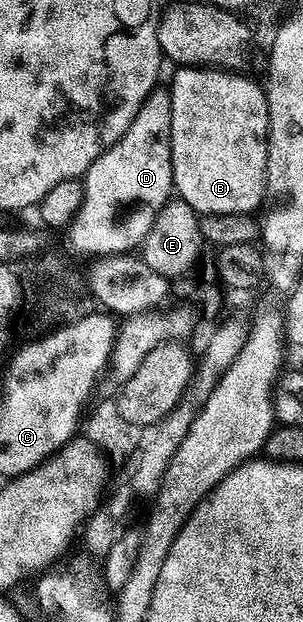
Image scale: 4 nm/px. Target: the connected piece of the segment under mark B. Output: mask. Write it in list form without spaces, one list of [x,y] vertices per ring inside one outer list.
[[[178,66],[173,84],[167,87],[171,97],[171,169],[174,192],[201,215],[256,212],[265,201],[267,181],[267,145],[269,112],[265,88],[248,79],[248,74],[210,67]]]

